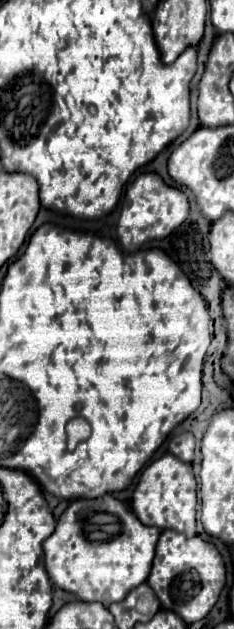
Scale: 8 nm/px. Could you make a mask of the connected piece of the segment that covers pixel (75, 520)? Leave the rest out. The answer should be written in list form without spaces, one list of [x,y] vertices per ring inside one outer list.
[[[111,494],[95,500],[75,500],[59,518],[55,532],[45,540],[47,576],[57,588],[75,594],[81,602],[101,602],[105,606],[119,602],[127,592],[147,582],[159,534],[159,528],[141,524]]]

